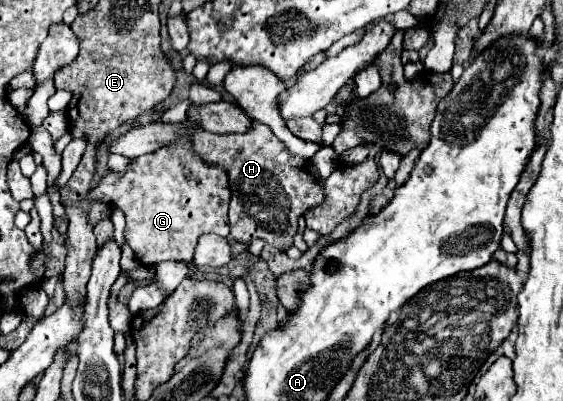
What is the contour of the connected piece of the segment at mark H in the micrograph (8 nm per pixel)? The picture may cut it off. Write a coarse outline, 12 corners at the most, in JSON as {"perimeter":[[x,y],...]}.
{"perimeter":[[261,122],[191,136],[225,166],[231,236],[287,252],[327,198],[315,164]]}

